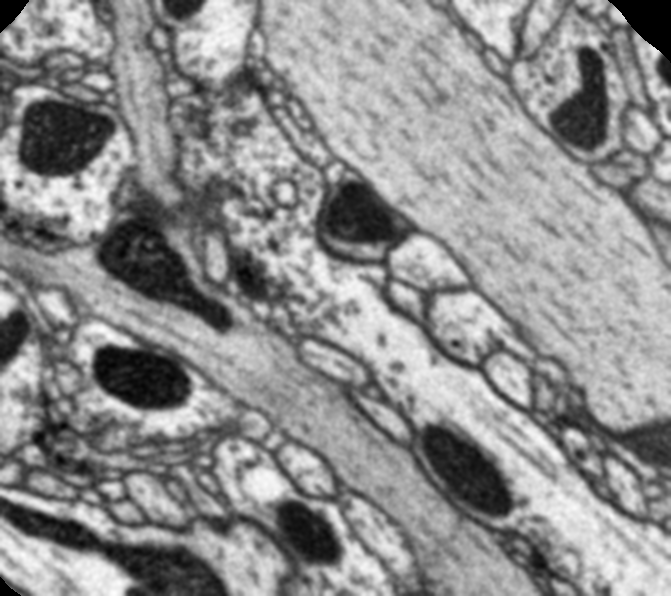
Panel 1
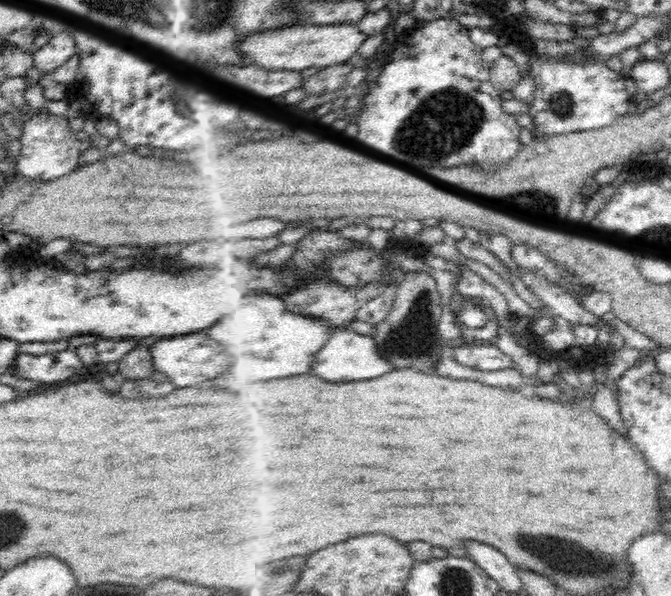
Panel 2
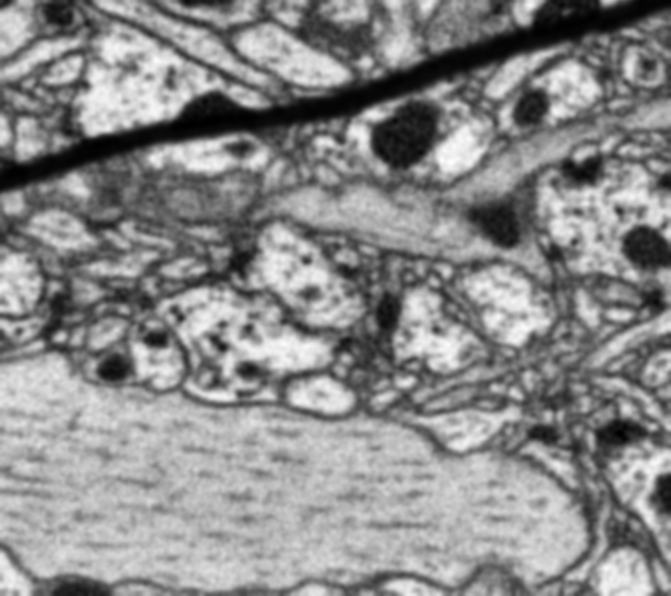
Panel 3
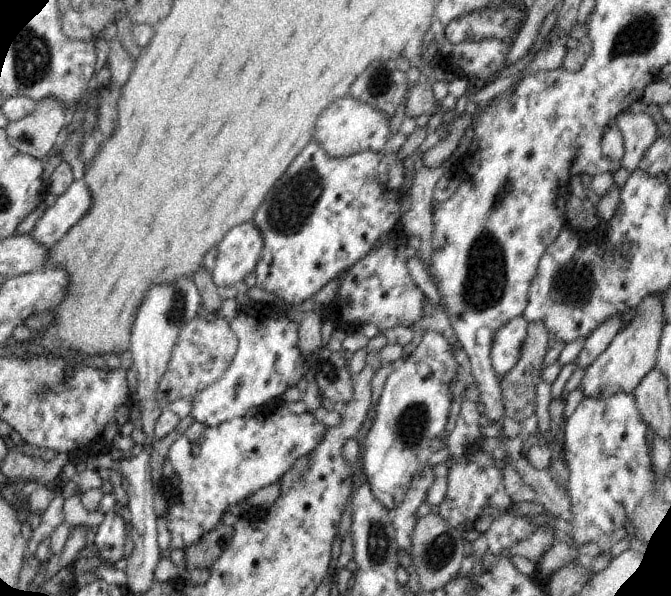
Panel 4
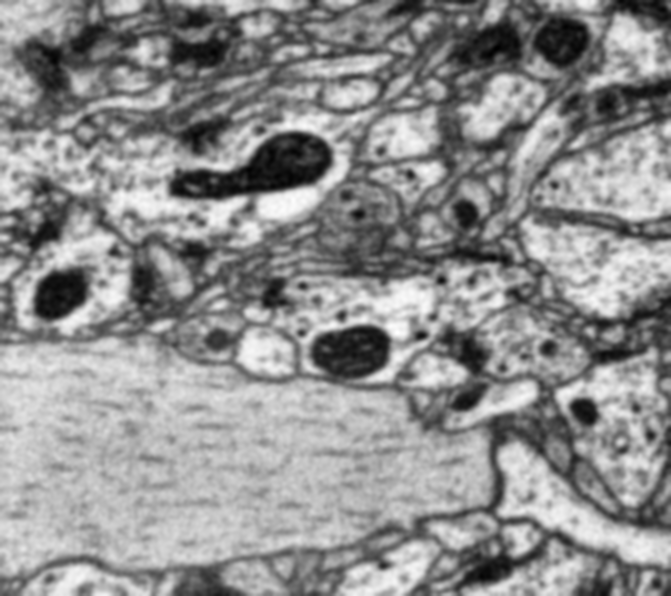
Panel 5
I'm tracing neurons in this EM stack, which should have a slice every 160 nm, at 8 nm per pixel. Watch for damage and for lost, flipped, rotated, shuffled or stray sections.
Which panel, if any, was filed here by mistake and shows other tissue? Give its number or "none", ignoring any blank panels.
none

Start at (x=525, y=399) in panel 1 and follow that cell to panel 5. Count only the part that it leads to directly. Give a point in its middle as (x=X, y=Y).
(x=264, y=352)

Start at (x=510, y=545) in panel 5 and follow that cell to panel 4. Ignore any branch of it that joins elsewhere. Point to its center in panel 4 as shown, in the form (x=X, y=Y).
(x=17, y=255)

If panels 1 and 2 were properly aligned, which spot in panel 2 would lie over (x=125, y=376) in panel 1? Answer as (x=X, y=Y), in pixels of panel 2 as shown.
(x=465, y=113)

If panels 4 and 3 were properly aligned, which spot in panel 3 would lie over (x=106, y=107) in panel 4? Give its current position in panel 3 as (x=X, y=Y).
(x=271, y=595)

